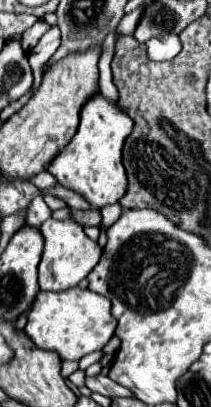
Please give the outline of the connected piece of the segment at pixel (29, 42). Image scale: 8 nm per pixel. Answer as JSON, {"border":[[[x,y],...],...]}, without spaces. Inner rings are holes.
{"border":[[[37,22],[37,24],[33,24],[31,28],[27,28],[21,36],[17,36],[17,40],[21,42],[23,50],[25,50],[25,52],[29,52],[31,48],[35,48],[35,44],[39,42],[39,38],[41,38],[49,28],[51,28],[51,26],[49,26],[49,24],[45,24],[45,22]]]}

